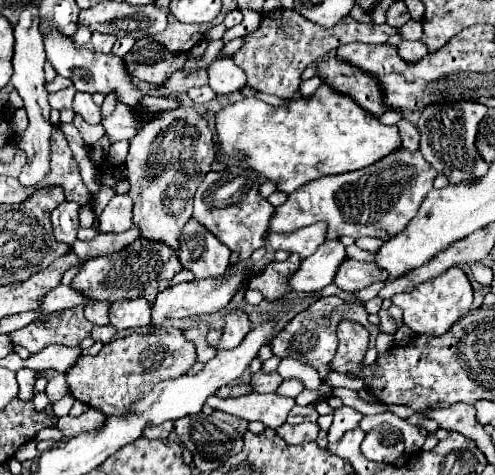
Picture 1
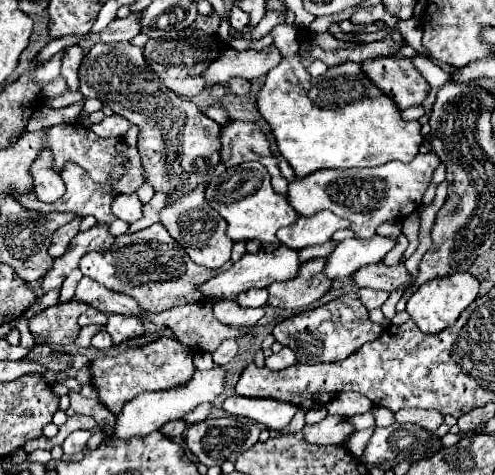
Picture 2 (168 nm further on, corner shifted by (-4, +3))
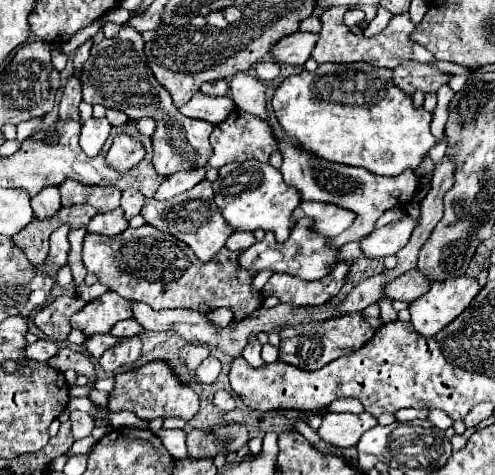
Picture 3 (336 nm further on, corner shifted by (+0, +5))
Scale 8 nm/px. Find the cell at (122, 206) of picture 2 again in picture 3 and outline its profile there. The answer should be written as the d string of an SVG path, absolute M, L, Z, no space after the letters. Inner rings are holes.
M125 189L123 195L121 195L121 209L125 211L125 219L131 219L131 217L139 215L143 203L145 203L145 197L141 195L141 191Z

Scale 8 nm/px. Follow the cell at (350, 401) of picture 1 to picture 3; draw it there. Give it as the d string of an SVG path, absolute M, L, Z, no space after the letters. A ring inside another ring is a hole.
M431 409L429 415L427 415L427 421L431 421L435 427L439 427L439 429L443 429L443 431L453 425L453 419L451 419L447 413L439 411L439 409Z

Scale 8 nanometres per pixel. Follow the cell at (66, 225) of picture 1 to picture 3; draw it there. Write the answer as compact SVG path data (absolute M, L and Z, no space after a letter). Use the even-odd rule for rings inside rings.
M63 223L59 229L55 229L49 237L49 261L55 265L63 267L67 263L67 253L69 253L69 241L67 241L67 231L69 225Z

